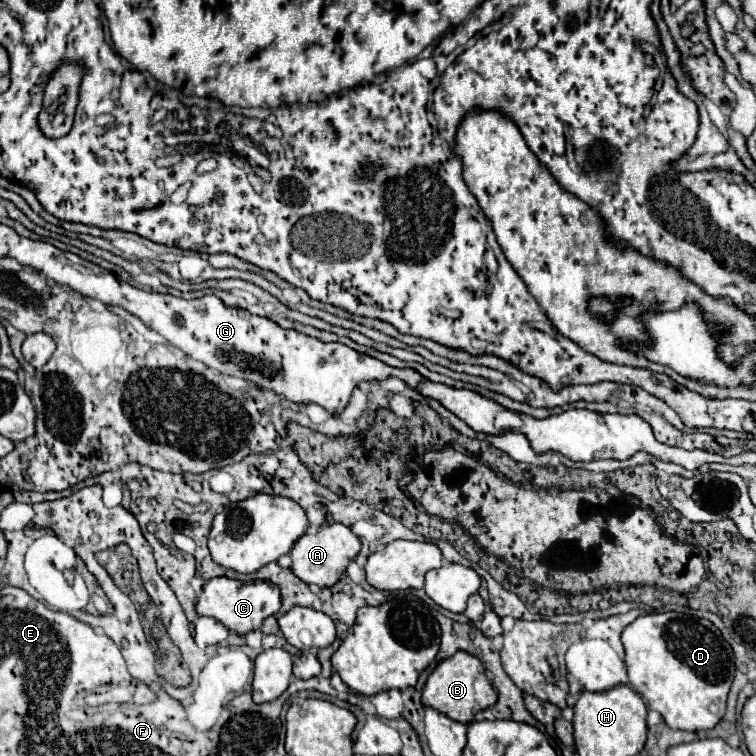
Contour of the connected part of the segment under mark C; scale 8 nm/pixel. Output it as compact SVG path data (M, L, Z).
M211 578L199 596L197 602L197 614L199 616L209 616L221 622L227 630L233 630L237 634L247 634L251 630L259 630L263 620L271 614L277 614L281 608L281 592L279 588L267 584L267 582L239 582L231 578Z

